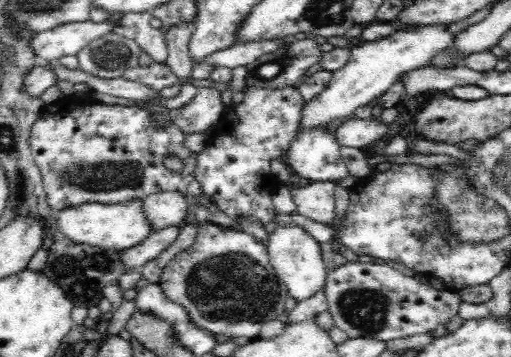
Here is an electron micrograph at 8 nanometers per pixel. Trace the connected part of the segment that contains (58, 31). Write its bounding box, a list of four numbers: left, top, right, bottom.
[29,22,115,62]

